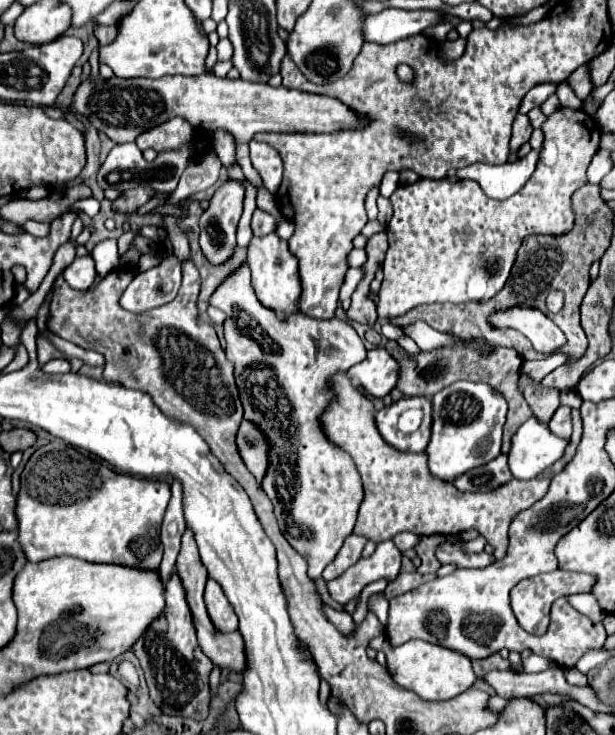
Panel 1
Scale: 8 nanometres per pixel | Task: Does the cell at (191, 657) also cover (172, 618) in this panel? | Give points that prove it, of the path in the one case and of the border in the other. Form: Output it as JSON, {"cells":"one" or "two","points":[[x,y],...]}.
{"cells":"one","points":[[173,637]]}

